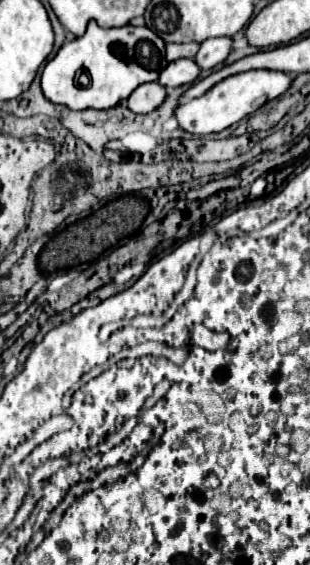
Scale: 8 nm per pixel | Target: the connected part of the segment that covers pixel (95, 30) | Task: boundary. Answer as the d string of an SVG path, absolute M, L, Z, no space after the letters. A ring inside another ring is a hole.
M89 21L87 33L77 37L75 41L65 43L59 53L45 65L41 75L41 87L49 101L67 105L69 109L111 109L121 101L129 99L129 95L143 83L157 81L159 69L163 69L163 43L161 39L147 27L113 27L103 29L97 23ZM85 71L91 79L87 87L79 87L75 83L75 73Z

